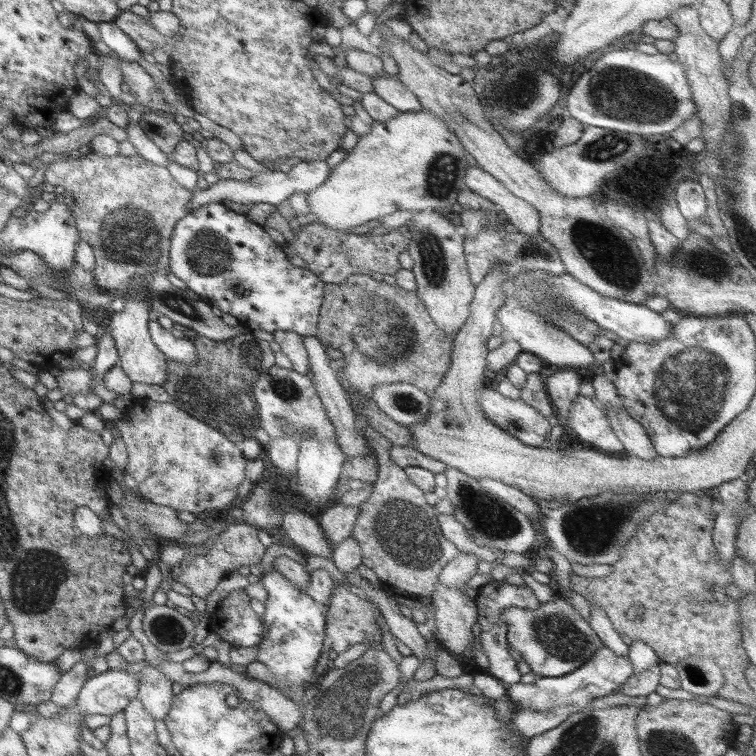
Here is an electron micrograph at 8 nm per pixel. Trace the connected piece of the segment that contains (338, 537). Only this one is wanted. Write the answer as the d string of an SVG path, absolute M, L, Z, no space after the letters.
M333 502L319 516L319 528L325 532L329 544L337 546L341 540L351 536L357 516L359 516L359 504L357 506L343 506L343 504Z

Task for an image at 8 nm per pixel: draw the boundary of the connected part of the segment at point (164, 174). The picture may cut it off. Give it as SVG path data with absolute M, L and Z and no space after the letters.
M89 152L85 158L67 160L67 162L55 160L53 164L47 164L43 184L51 184L53 188L63 186L67 192L73 194L71 212L73 212L81 242L87 242L93 248L95 264L91 268L91 276L101 294L111 296L113 290L123 290L129 284L131 276L169 272L167 268L169 268L171 234L177 220L181 220L185 214L191 212L189 198L193 190L179 186L167 168L151 164L141 156L103 158Z

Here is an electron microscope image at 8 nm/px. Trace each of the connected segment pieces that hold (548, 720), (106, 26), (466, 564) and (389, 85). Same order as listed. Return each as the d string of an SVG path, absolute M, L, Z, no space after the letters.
M555 706L547 712L537 712L537 710L517 710L511 716L511 724L515 730L525 738L531 740L537 734L543 734L555 726L559 726L565 718L573 714L573 706Z
M99 22L97 28L99 28L101 42L111 50L111 54L119 62L133 62L133 64L137 64L141 60L139 46L123 30L119 30L113 22Z
M461 552L453 560L449 560L449 564L443 566L443 570L439 572L439 582L447 588L463 590L463 586L469 582L469 578L473 574L477 574L477 564L479 562L481 560L475 554Z
M375 78L373 94L381 98L383 104L389 104L397 114L405 112L423 112L417 96L409 92L397 78Z

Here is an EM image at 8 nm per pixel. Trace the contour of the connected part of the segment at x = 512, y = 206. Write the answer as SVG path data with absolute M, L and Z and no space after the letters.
M467 166L465 188L495 204L495 208L505 214L505 218L511 222L511 226L515 226L517 232L523 232L527 236L539 234L539 212L531 204L513 196L503 184L499 184L481 168Z

